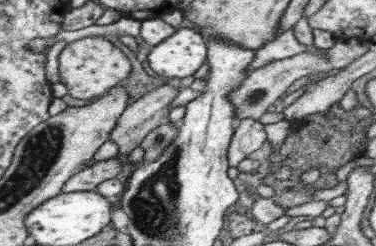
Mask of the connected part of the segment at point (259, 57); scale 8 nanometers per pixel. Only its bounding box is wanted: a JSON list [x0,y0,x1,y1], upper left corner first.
[245,27,324,75]

